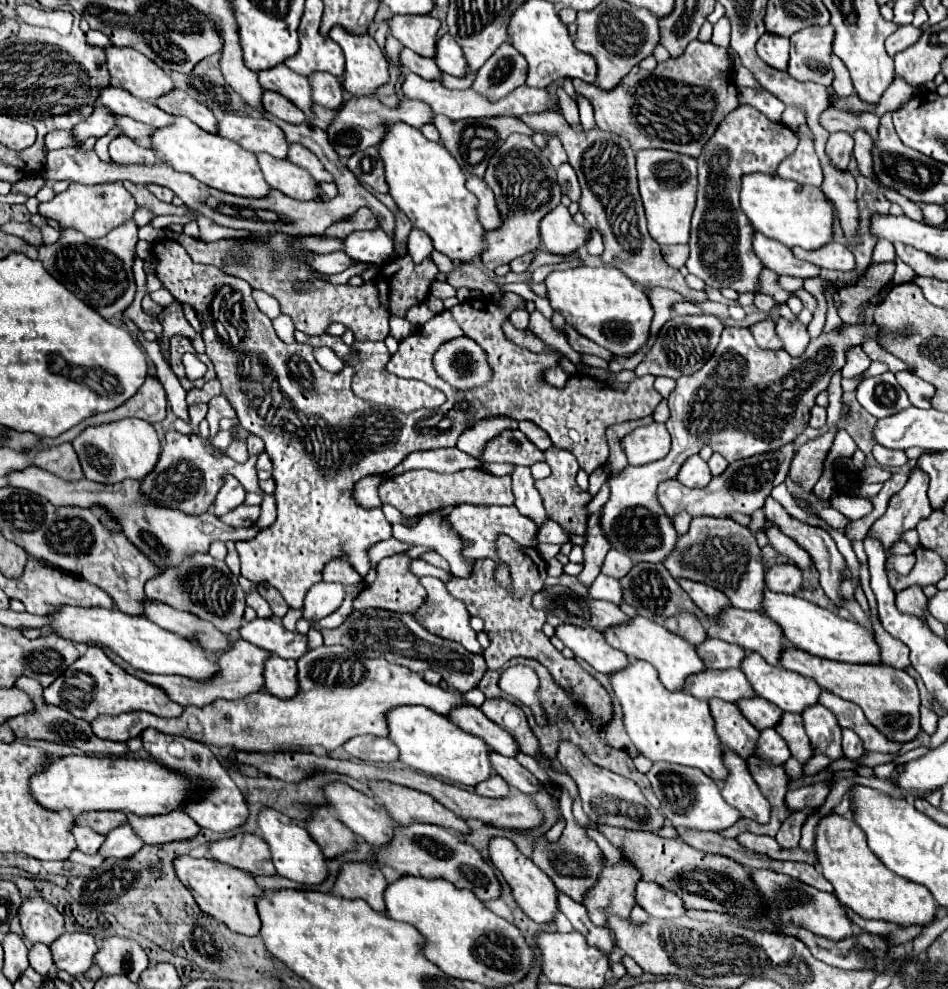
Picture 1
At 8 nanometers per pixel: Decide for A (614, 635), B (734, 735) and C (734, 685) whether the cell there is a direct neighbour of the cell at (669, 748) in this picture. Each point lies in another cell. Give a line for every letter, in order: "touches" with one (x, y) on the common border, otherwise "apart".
A: touches (657, 673)
B: touches (713, 725)
C: touches (694, 696)

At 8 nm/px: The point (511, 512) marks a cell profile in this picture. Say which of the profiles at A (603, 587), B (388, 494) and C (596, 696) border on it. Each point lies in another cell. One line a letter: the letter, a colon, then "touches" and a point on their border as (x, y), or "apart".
A: apart
B: touches (484, 504)
C: touches (512, 539)

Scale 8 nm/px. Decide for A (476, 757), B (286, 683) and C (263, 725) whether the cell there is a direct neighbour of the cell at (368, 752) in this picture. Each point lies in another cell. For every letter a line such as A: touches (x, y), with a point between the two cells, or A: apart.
A: touches (396, 747)
B: apart
C: touches (362, 734)

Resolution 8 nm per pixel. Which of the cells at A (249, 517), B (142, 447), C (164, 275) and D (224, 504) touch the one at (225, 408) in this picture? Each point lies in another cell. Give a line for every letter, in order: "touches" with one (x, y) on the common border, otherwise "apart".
A: apart
B: apart
C: touches (230, 403)
D: apart

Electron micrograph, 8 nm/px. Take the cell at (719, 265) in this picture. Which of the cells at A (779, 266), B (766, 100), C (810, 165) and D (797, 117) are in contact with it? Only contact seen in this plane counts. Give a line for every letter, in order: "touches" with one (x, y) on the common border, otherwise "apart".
A: touches (754, 252)
B: touches (760, 112)
C: touches (789, 155)
D: touches (787, 125)

